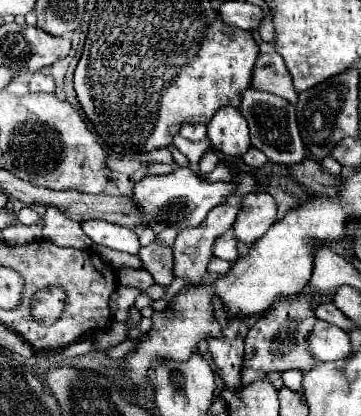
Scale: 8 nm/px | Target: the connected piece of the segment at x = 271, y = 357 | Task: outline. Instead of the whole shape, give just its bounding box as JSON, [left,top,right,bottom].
[242,293,316,385]

